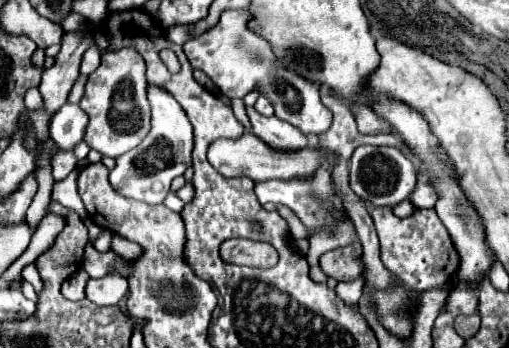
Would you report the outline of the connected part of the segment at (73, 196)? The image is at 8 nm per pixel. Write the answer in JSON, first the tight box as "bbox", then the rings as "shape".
{"bbox":[52,169,88,219],"shape":[[[74,169],[66,179],[54,183],[54,187],[52,187],[52,201],[56,201],[56,203],[68,203],[68,207],[70,207],[72,211],[76,211],[82,219],[86,219],[86,217],[88,217],[86,207],[84,207],[80,195],[78,195],[78,191],[76,191],[78,173],[80,173],[80,171]]]}

